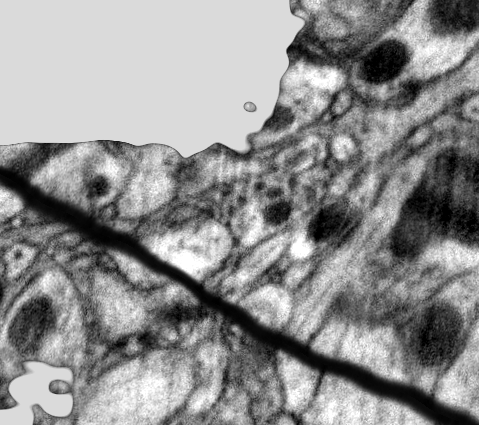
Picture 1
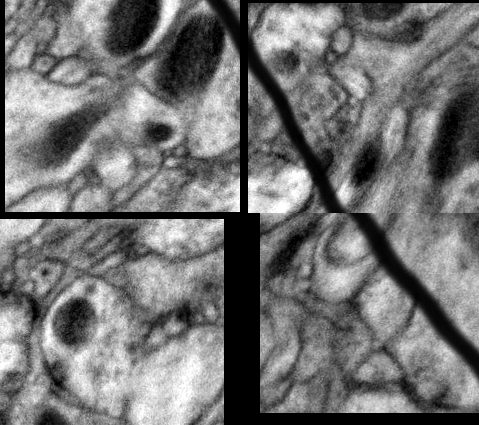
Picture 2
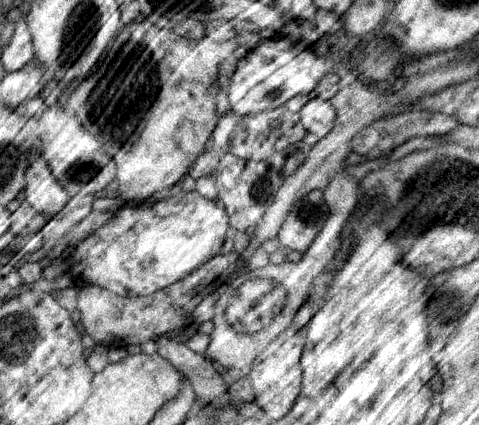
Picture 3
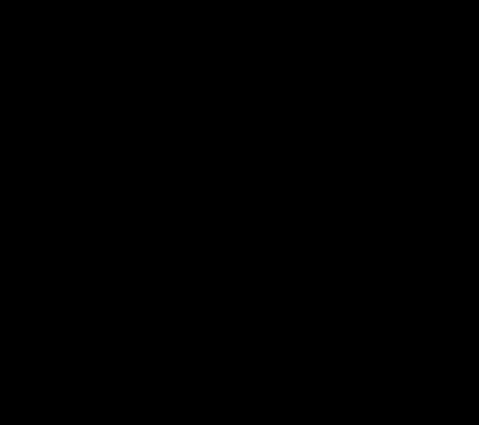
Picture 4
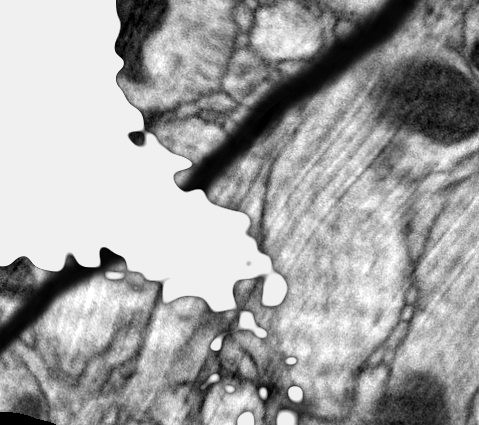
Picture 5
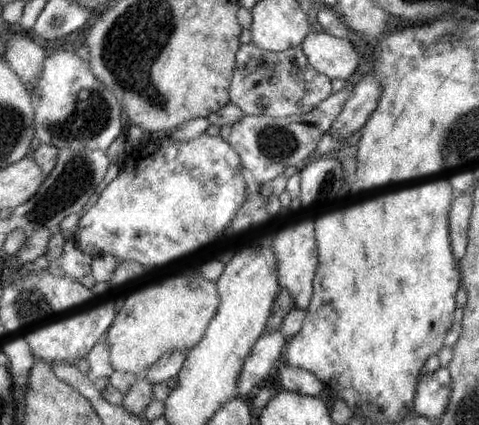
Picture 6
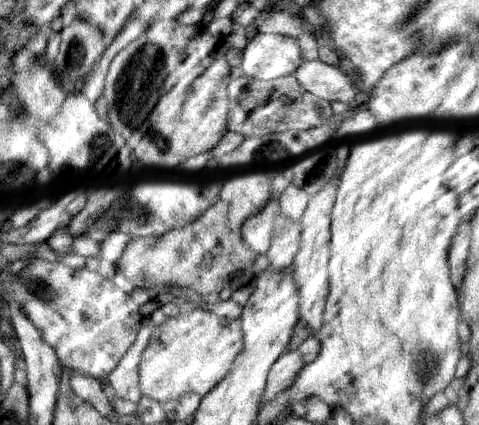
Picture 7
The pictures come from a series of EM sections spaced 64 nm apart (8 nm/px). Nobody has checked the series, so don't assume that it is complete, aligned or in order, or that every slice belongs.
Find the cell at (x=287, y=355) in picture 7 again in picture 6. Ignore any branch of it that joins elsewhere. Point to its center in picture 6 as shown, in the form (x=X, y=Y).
(x=263, y=360)

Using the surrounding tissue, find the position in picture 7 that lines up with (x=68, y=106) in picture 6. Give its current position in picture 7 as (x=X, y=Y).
(x=86, y=156)

